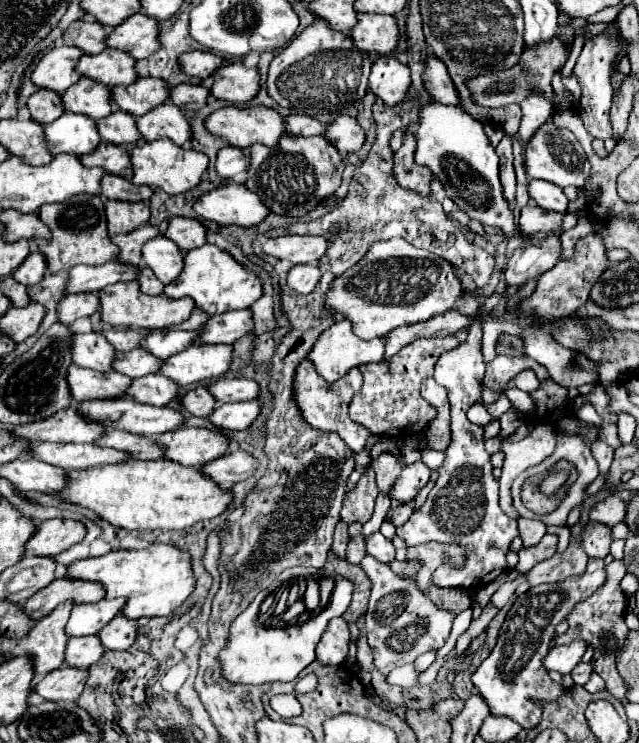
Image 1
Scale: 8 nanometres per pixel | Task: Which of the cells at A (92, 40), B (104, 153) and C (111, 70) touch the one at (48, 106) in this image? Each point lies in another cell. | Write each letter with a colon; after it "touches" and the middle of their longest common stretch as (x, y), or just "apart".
A: apart
B: apart
C: apart

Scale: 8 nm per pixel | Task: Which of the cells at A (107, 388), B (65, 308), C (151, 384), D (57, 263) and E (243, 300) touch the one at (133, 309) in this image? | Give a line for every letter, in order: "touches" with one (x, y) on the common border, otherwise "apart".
A: apart
B: touches (98, 300)
C: apart
D: apart
E: touches (180, 297)

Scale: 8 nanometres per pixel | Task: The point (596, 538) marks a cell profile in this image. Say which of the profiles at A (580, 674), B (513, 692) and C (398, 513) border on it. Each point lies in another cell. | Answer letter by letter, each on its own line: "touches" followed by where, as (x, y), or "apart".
A: apart
B: touches (596, 558)
C: apart

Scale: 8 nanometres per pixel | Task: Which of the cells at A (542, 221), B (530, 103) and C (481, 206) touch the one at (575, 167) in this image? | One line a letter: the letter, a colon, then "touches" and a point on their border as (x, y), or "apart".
A: apart
B: touches (536, 131)
C: apart

